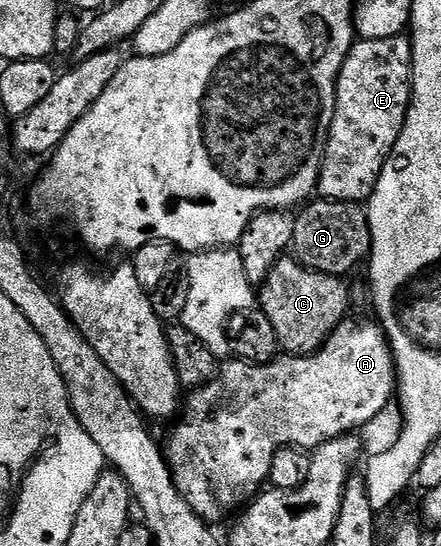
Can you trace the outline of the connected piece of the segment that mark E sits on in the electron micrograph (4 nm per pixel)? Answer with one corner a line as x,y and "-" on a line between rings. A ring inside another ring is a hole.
401,35
390,39
366,39
365,41
353,40
350,51
346,55
346,63
342,63
342,71
338,75
336,84
336,106
334,107
334,119
330,123
330,135
326,143
326,151
320,168
320,183
318,193
321,198
330,201
354,201
357,203
367,202
371,197
374,187
380,178
382,167
386,163
388,153
394,151
394,143
398,143
398,135
402,135
402,127
406,123
408,108
412,102
412,39
411,36

